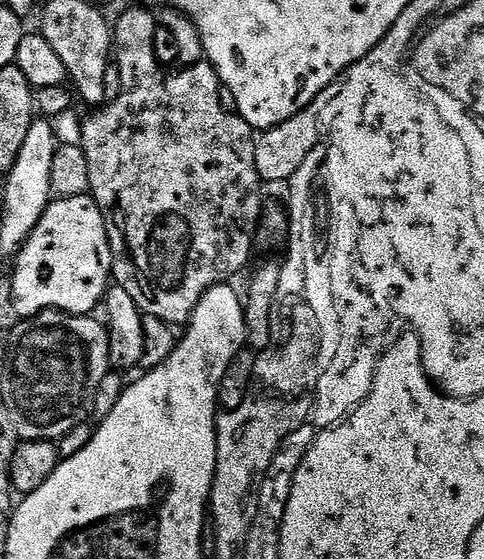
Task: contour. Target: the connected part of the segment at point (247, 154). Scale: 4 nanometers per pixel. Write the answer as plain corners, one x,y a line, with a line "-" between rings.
141,32
138,36
129,36
125,40
125,92
106,103
104,107
94,114
81,130
81,148
87,158
87,170
91,170
91,182
89,192
93,201
99,206
99,210
105,213
105,225
107,226
107,238
113,255
113,275
116,287
127,290
131,298
141,307
146,317
154,316
165,324
188,325
189,317
192,316
195,306
203,298
203,294
216,284
224,284
232,281
236,272
245,268
249,255
253,252
253,236
258,235
261,223
263,203
261,204
261,187
263,181
257,173
257,140
255,130
242,116
232,111
225,112
223,97
223,85
217,77
217,72
212,64
202,62
186,67
185,72
178,76
165,77
161,68
157,65
157,52
153,49
153,40
147,33

